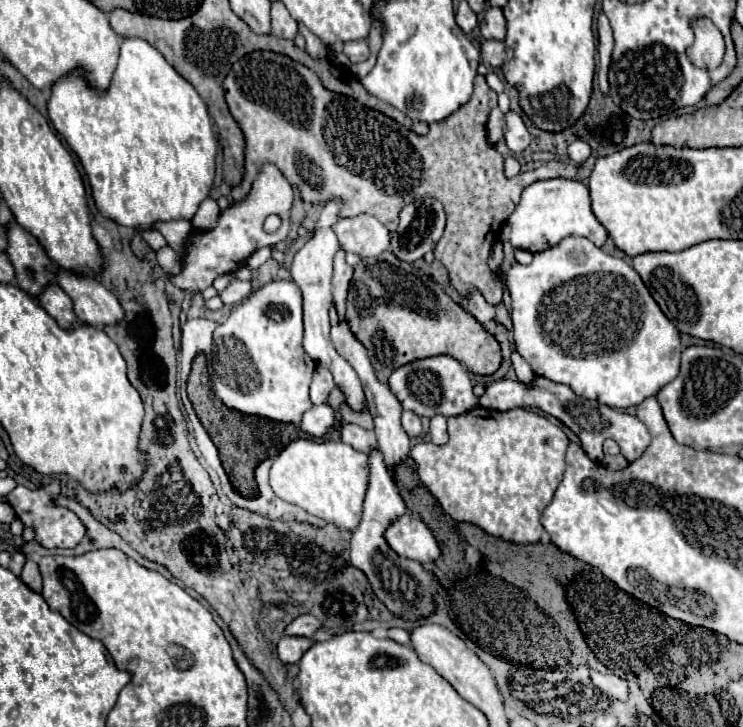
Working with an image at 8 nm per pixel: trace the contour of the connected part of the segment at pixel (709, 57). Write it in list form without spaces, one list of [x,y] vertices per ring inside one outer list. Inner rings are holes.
[[[708,18],[696,20],[692,24],[694,44],[688,46],[688,60],[696,64],[696,68],[716,68],[724,56],[724,40],[720,30]]]

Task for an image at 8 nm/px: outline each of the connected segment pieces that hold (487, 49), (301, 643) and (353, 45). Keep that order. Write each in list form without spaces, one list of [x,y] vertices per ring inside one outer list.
[[[486,40],[480,48],[480,54],[482,54],[482,62],[496,68],[496,66],[502,66],[506,60],[510,60],[512,52],[510,48],[500,42],[500,40]]]
[[[282,636],[278,642],[278,656],[284,664],[296,664],[310,646],[312,646],[312,642],[308,638]]]
[[[358,40],[358,42],[346,42],[344,54],[350,58],[352,64],[358,64],[358,62],[364,62],[370,56],[370,50],[368,50],[366,40]]]

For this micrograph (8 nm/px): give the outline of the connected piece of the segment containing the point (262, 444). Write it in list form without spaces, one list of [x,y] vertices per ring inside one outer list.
[[[198,356],[194,360],[194,366],[192,366],[192,372],[188,378],[188,398],[192,402],[192,408],[198,416],[198,420],[204,424],[206,432],[210,436],[214,436],[212,440],[220,452],[220,460],[224,464],[224,470],[228,472],[228,478],[232,480],[232,484],[236,488],[240,488],[244,494],[250,494],[250,496],[258,496],[258,488],[254,488],[256,486],[256,480],[254,480],[256,464],[260,464],[260,460],[278,456],[280,448],[284,448],[284,444],[306,436],[294,424],[272,422],[272,420],[266,420],[260,416],[246,416],[246,414],[240,414],[226,406],[216,408],[216,398],[212,392],[212,382],[210,382],[210,376],[206,370],[204,356]]]

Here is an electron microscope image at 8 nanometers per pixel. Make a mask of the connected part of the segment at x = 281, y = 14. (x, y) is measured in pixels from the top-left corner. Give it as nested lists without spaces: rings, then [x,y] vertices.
[[[274,2],[272,4],[272,34],[286,38],[286,40],[294,40],[296,38],[296,26],[298,24],[290,16],[286,6],[282,2]]]

